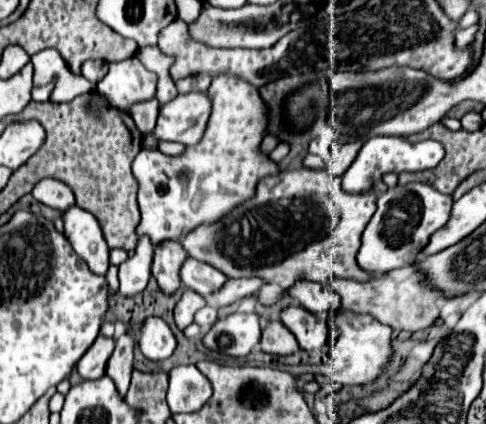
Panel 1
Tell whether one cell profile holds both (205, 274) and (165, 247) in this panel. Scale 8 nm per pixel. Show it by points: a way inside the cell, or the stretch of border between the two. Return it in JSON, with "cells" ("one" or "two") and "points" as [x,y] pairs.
{"cells":"two","points":[[183,287],[183,283],[181,282],[180,277],[180,269],[182,268],[184,261],[189,256]]}

